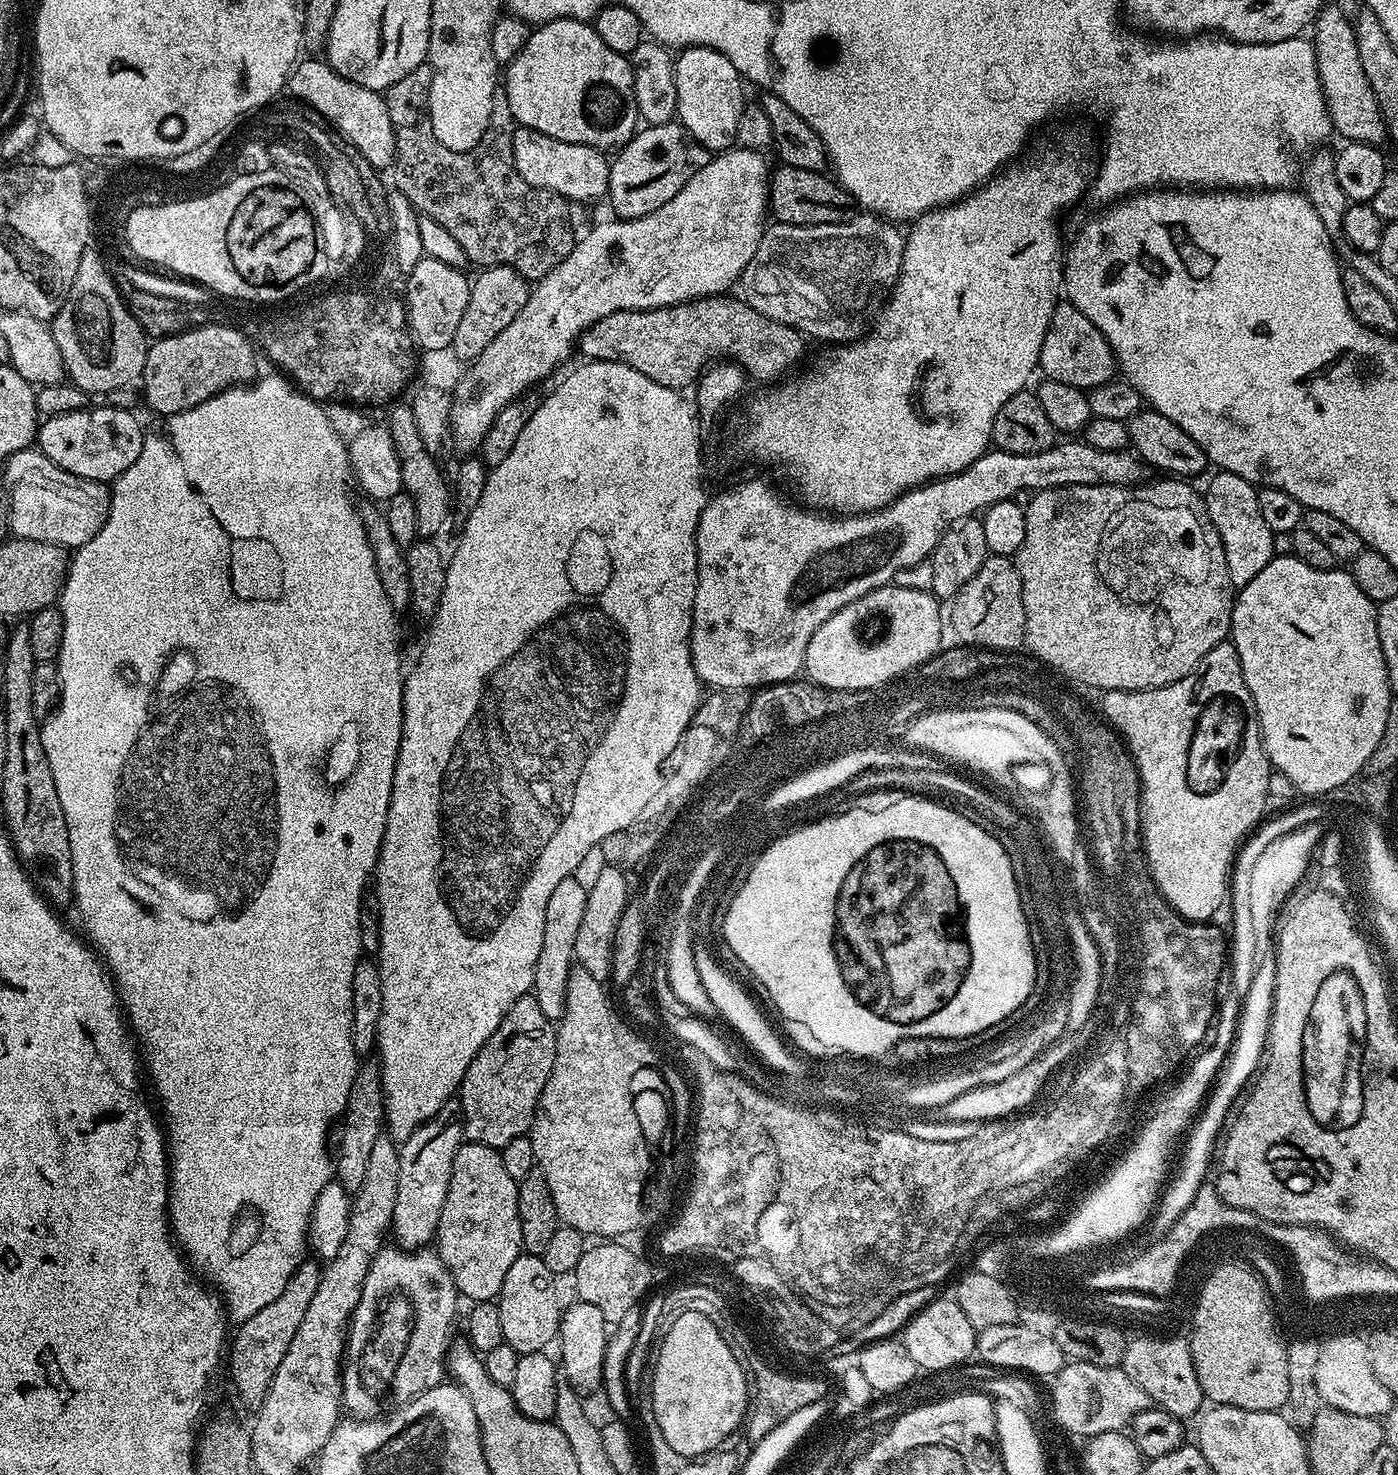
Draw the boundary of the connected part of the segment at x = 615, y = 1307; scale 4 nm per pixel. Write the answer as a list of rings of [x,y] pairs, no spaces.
[[[596,1242],[593,1248],[592,1245],[585,1247],[582,1259],[578,1261],[574,1279],[575,1299],[579,1302],[590,1302],[590,1306],[602,1310],[602,1318],[609,1326],[615,1326],[625,1317],[625,1313],[635,1309],[649,1295],[652,1288],[648,1282],[648,1268],[640,1263],[637,1256],[632,1256],[632,1252],[625,1252],[625,1247],[616,1242]]]

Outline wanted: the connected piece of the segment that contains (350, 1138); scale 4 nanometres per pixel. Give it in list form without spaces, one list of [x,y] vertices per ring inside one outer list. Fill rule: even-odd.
[[[365,1059],[357,1067],[340,1123],[342,1123],[342,1132],[338,1142],[338,1152],[336,1154],[335,1151],[334,1154],[334,1176],[349,1194],[355,1194],[362,1186],[371,1149],[384,1130],[384,1087],[381,1082],[379,1059]]]

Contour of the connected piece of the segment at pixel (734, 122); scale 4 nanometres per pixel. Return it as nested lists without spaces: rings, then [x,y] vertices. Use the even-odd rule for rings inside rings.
[[[685,48],[675,57],[676,89],[678,90],[678,106],[676,115],[679,123],[689,132],[709,153],[719,154],[736,144],[738,134],[738,118],[742,114],[746,97],[745,85],[742,83],[740,71],[730,62],[730,58],[723,56],[713,48]]]

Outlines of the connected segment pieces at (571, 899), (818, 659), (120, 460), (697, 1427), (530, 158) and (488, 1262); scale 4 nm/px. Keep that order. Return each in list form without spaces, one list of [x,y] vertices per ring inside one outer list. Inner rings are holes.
[[[575,875],[562,878],[546,902],[546,930],[542,930],[542,950],[538,954],[538,966],[534,966],[534,982],[531,995],[536,997],[542,1014],[553,1022],[564,1016],[566,982],[574,966],[574,942],[578,939],[578,926],[582,926],[582,914],[586,910],[588,890],[578,883]]]
[[[895,582],[870,590],[862,594],[862,598],[854,598],[854,602],[830,614],[830,618],[826,618],[826,622],[814,630],[814,638],[810,638],[806,646],[804,659],[803,671],[807,679],[815,685],[838,691],[876,690],[891,685],[897,676],[911,672],[941,651],[940,606],[941,601],[931,591],[910,589]]]
[[[107,407],[47,417],[39,425],[35,438],[39,452],[78,478],[101,482],[115,480],[130,466],[134,466],[138,454],[142,454],[145,429],[140,428],[135,414],[127,412],[127,407]]]
[[[688,1311],[685,1316],[678,1318],[677,1321],[669,1323],[668,1330],[664,1334],[664,1345],[662,1346],[662,1354],[658,1354],[658,1370],[654,1374],[654,1390],[652,1391],[652,1401],[654,1402],[654,1418],[658,1418],[658,1435],[664,1438],[671,1449],[676,1450],[678,1454],[687,1458],[695,1458],[706,1454],[707,1452],[717,1451],[721,1447],[720,1444],[736,1427],[738,1429],[745,1423],[746,1413],[749,1411],[750,1405],[750,1380],[744,1371],[745,1365],[738,1362],[738,1358],[730,1350],[730,1346],[726,1346],[726,1342],[722,1338],[722,1334],[718,1330],[716,1320],[708,1317],[707,1311],[694,1312]]]
[[[517,127],[512,145],[518,174],[522,174],[522,178],[526,178],[530,186],[550,190],[569,202],[596,200],[599,196],[607,197],[610,160],[609,157],[604,157],[607,155],[601,149],[591,148],[585,144],[562,142],[533,128],[521,127]]]
[[[465,1142],[460,1145],[458,1154],[454,1154],[454,1170],[450,1170],[446,1206],[442,1206],[442,1218],[438,1218],[434,1250],[440,1255],[442,1262],[450,1270],[450,1274],[456,1283],[456,1291],[460,1293],[465,1301],[496,1300],[499,1297],[502,1290],[502,1282],[506,1282],[506,1274],[510,1271],[510,1266],[514,1266],[516,1259],[524,1252],[524,1243],[522,1242],[522,1222],[518,1218],[518,1181],[510,1178],[509,1172],[502,1166],[502,1158],[497,1149],[485,1144]]]

